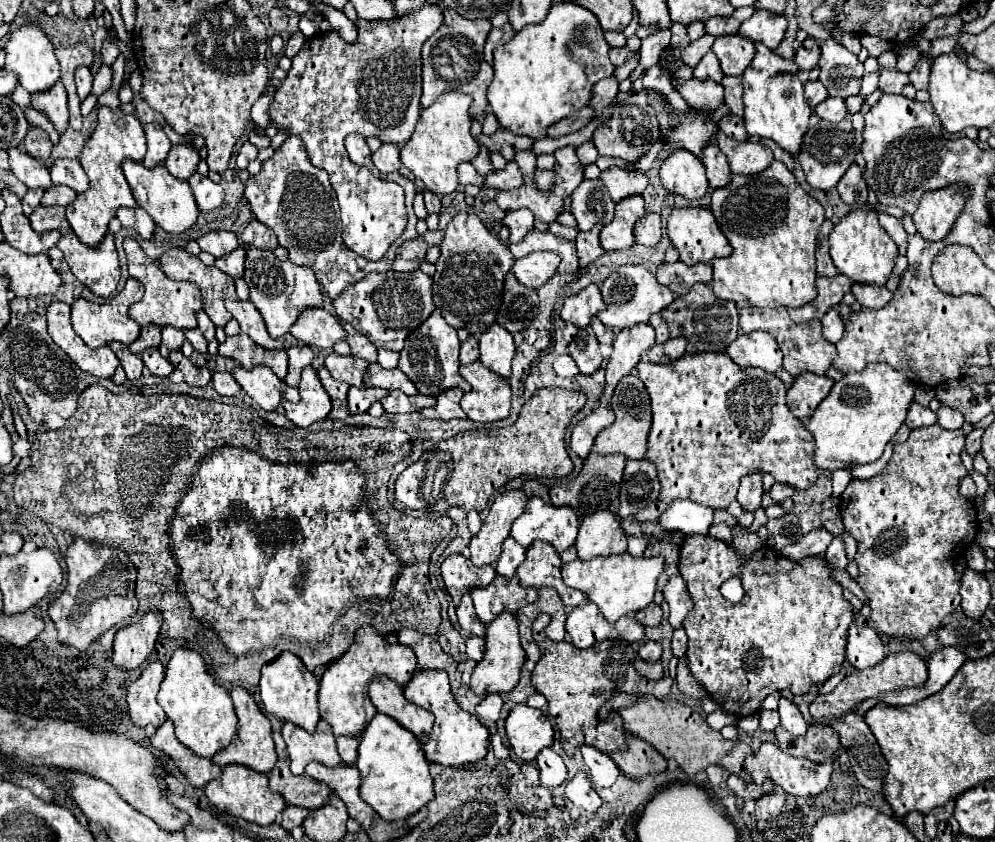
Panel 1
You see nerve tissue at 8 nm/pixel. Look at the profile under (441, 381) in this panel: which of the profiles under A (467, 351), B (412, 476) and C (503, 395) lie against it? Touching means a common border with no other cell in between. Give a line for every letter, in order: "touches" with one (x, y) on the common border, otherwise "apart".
A: touches (459, 354)
B: apart
C: touches (465, 379)

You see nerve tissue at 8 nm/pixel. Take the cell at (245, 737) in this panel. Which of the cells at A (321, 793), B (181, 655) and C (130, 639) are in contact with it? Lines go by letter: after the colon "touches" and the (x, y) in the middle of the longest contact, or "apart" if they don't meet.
A: touches (275, 751)
B: touches (236, 727)
C: apart

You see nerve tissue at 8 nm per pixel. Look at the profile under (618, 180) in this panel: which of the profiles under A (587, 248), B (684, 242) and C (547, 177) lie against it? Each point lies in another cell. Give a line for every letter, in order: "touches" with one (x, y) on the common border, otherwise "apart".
A: apart
B: apart
C: apart

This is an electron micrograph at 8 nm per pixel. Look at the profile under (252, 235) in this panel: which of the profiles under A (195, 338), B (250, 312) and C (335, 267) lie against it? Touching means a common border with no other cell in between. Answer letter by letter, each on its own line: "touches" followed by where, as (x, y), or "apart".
A: apart
B: apart
C: touches (269, 228)

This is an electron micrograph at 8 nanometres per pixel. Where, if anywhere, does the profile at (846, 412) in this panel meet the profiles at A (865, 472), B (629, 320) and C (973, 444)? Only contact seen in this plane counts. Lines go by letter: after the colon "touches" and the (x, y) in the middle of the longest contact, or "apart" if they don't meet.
A: touches (874, 461)
B: apart
C: apart

